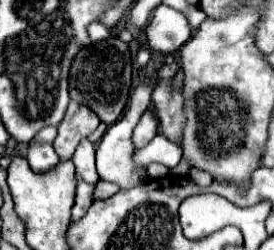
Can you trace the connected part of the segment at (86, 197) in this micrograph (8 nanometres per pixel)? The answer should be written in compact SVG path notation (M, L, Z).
M80 175L78 177L78 185L76 185L76 201L72 207L72 221L84 217L84 213L88 211L88 207L92 205L92 193L94 193L94 185L88 185Z

